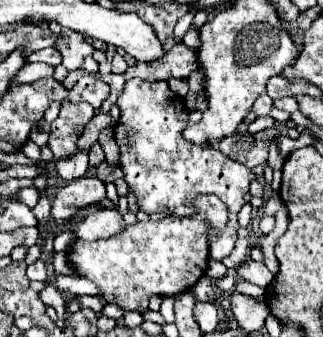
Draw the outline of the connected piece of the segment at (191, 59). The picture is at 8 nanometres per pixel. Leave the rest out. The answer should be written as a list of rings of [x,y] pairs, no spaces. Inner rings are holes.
[[[178,43],[172,51],[168,51],[158,63],[146,65],[144,62],[137,62],[136,65],[128,67],[124,74],[106,75],[106,81],[110,85],[110,95],[100,107],[100,112],[108,113],[120,97],[125,83],[134,77],[145,81],[168,81],[170,77],[186,79],[194,69],[198,67],[196,51],[188,49],[184,43]],[[114,77],[119,77],[118,81]]]

